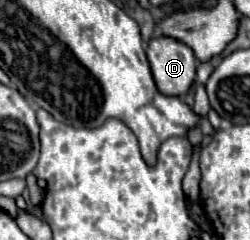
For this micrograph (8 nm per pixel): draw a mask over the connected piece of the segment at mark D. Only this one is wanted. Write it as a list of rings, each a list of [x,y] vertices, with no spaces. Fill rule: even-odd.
[[[154,38],[148,44],[148,62],[154,82],[164,96],[184,96],[196,80],[196,58],[188,46],[172,38]]]

